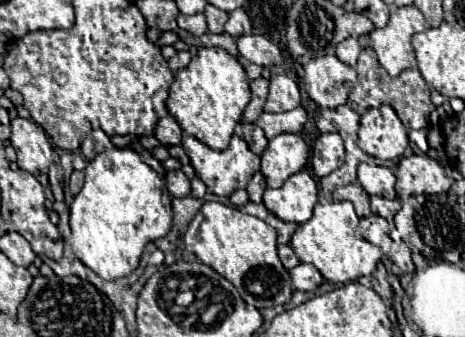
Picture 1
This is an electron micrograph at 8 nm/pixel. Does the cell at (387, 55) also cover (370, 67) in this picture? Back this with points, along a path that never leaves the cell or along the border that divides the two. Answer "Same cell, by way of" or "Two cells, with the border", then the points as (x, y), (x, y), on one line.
Two cells, with the border (372, 48), (377, 54), (380, 66), (390, 76), (396, 77), (404, 70), (417, 68)

